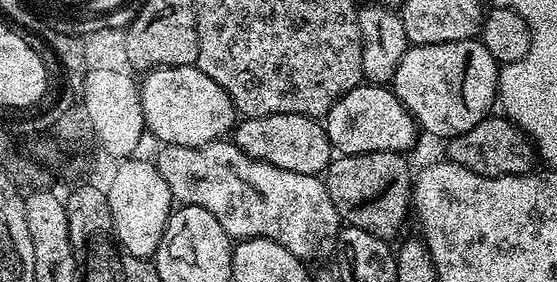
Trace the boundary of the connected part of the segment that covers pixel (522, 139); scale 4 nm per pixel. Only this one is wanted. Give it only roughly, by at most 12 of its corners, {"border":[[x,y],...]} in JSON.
{"border":[[488,115],[450,137],[446,159],[482,176],[521,176],[537,164],[517,125]]}

